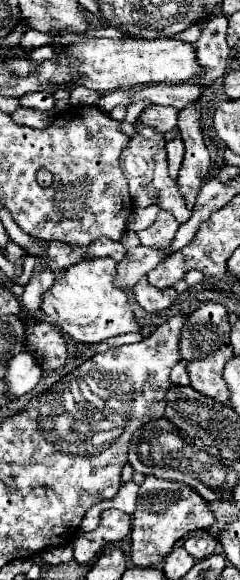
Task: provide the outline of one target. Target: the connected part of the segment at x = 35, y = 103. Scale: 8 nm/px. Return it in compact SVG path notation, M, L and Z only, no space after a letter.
M47 91L30 92L20 97L20 106L24 108L33 108L42 112L54 110L55 99Z

